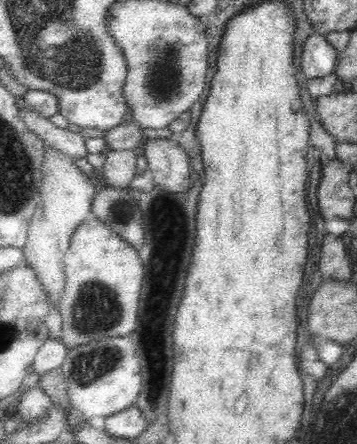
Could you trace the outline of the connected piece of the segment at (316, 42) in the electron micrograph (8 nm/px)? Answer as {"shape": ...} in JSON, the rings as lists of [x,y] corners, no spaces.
{"shape":[[[313,33],[301,52],[303,74],[310,78],[323,78],[332,74],[338,62],[338,51],[331,47],[325,36]]]}

